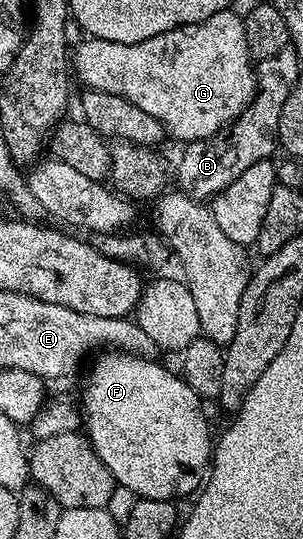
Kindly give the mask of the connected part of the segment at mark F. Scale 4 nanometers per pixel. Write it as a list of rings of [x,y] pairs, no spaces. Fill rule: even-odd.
[[[106,352],[102,359],[94,366],[90,379],[86,382],[86,391],[82,394],[82,410],[86,413],[86,427],[84,433],[89,438],[92,448],[104,460],[104,464],[112,472],[115,483],[124,488],[132,488],[132,492],[138,498],[155,498],[156,500],[178,500],[181,494],[193,495],[203,485],[208,474],[208,467],[212,462],[212,434],[210,438],[210,426],[206,423],[206,414],[202,411],[203,403],[194,390],[188,385],[186,379],[165,370],[161,361],[148,358],[136,358],[133,354],[121,352]]]

